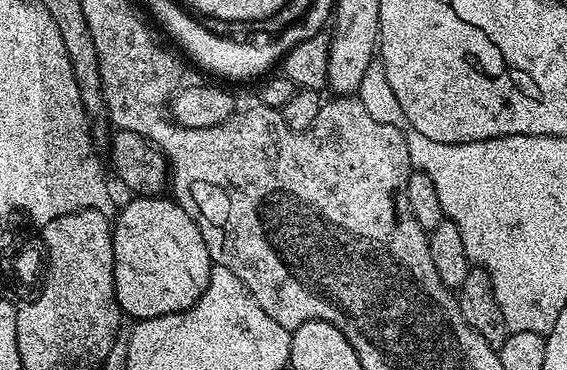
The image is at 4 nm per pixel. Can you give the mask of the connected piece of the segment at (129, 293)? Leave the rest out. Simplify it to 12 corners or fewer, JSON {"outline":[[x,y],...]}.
{"outline":[[174,198],[113,223],[115,296],[135,321],[188,311],[211,254]]}

